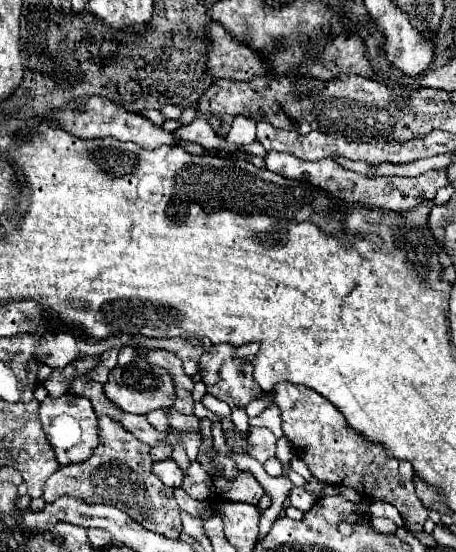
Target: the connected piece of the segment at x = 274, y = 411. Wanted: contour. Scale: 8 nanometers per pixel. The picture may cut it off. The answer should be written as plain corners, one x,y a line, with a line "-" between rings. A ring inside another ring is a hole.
270,404
262,414
250,420
250,426
264,426
276,434
276,438
282,436
282,418
280,418
280,408

